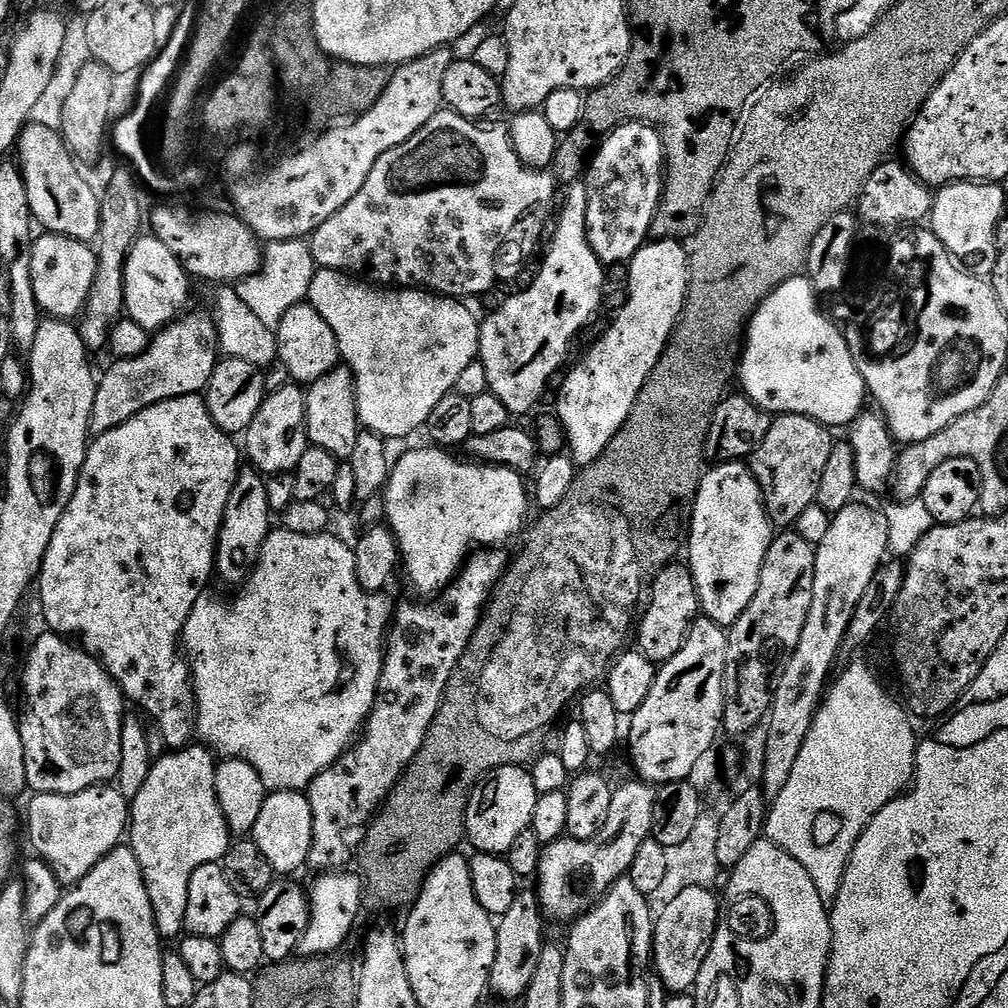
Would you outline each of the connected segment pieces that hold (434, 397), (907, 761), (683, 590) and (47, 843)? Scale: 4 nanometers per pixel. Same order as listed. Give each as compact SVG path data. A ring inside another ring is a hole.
M317 267L310 303L322 318L326 318L326 326L334 330L341 361L356 380L356 409L361 425L389 441L400 440L419 428L421 431L427 425L430 410L455 389L463 370L476 362L480 354L481 321L464 305L467 303L456 298L423 290L385 290L361 282L347 272Z
M852 664L834 680L809 726L797 761L790 771L789 781L766 812L767 839L802 862L802 870L810 874L810 882L814 882L818 894L826 902L836 899L860 832L872 816L882 810L882 806L896 799L911 785L916 770L918 743L909 713L884 693L883 686L866 665Z
M673 562L655 576L650 585L650 595L647 600L648 609L645 610L644 617L642 612L638 620L638 632L640 628L638 651L659 666L674 658L674 654L678 654L678 650L684 645L684 639L692 629L692 623L698 619L700 599L696 593L691 572L683 563Z
M96 785L74 795L35 793L31 798L28 812L24 814L26 832L28 828L30 842L37 851L35 853L51 866L60 884L66 888L75 887L105 854L115 849L123 841L129 827L129 801L114 786Z

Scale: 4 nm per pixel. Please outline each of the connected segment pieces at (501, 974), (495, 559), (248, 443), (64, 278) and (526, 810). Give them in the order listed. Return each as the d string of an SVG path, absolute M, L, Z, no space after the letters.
M517 891L510 910L502 914L495 921L496 925L496 953L494 966L490 970L491 995L501 996L504 1000L519 1001L524 991L530 986L530 978L534 978L534 970L538 970L538 958L542 954L546 937L544 924L546 918L540 907L540 898L535 891Z
M496 546L489 547L487 550L473 551L460 571L456 573L452 583L431 602L404 604L401 608L395 609L386 637L384 665L378 682L376 701L368 719L364 721L358 739L348 751L343 752L324 772L319 772L306 789L314 818L314 834L310 842L307 862L307 867L313 868L313 873L338 872L347 869L349 867L347 864L351 860L353 863L354 857L360 850L364 829L368 827L372 817L380 811L381 804L394 790L398 778L406 770L414 754L418 754L430 730L430 722L434 722L434 714L438 714L438 706L442 702L446 686L464 657L464 653L468 651L472 638L476 635L476 627L485 615L484 607L487 606L492 591L498 588L504 579L510 556L500 551L504 550Z
M289 382L278 390L267 393L258 410L254 414L254 422L242 433L242 452L253 469L261 474L267 474L269 477L276 476L280 473L295 473L298 462L302 462L302 454L306 454L309 442L305 435L306 422L306 392L301 385L295 382Z
M47 231L41 235L33 239L28 257L36 304L41 313L49 317L75 321L83 313L91 287L94 286L97 253L91 243L84 243L74 237Z
M511 764L497 768L479 785L469 803L464 818L467 843L472 843L477 853L489 852L492 856L504 856L518 834L531 829L537 795L532 773L527 767Z

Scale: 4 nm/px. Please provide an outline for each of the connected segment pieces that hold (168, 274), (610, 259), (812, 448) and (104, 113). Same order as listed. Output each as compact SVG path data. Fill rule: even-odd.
M152 234L136 239L125 262L123 276L124 307L127 317L149 332L160 331L172 323L188 307L190 298L189 274L183 264L168 250L165 244Z
M622 124L601 139L586 168L586 230L601 265L627 265L644 247L660 208L665 175L664 147L649 124Z
M780 414L773 419L764 440L752 452L752 477L760 487L765 512L777 525L795 525L796 519L807 508L813 507L822 470L834 443L831 435L833 433L816 420Z
M95 62L82 66L75 79L74 90L62 106L59 131L67 147L81 165L96 164L104 156L104 143L110 140L110 98L118 94L117 77L106 66Z

